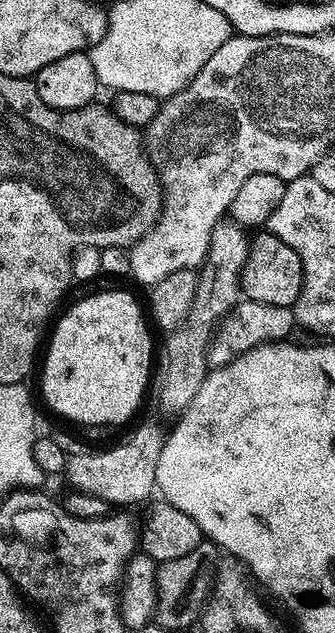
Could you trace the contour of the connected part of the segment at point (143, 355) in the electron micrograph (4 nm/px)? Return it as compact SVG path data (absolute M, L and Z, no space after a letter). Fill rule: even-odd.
M97 292L62 314L61 321L52 325L51 335L43 352L45 365L42 368L40 365L39 368L41 392L51 411L58 412L63 419L74 420L77 424L125 424L136 414L149 380L151 384L149 367L153 364L150 325L143 308L142 312L136 298L129 292Z

